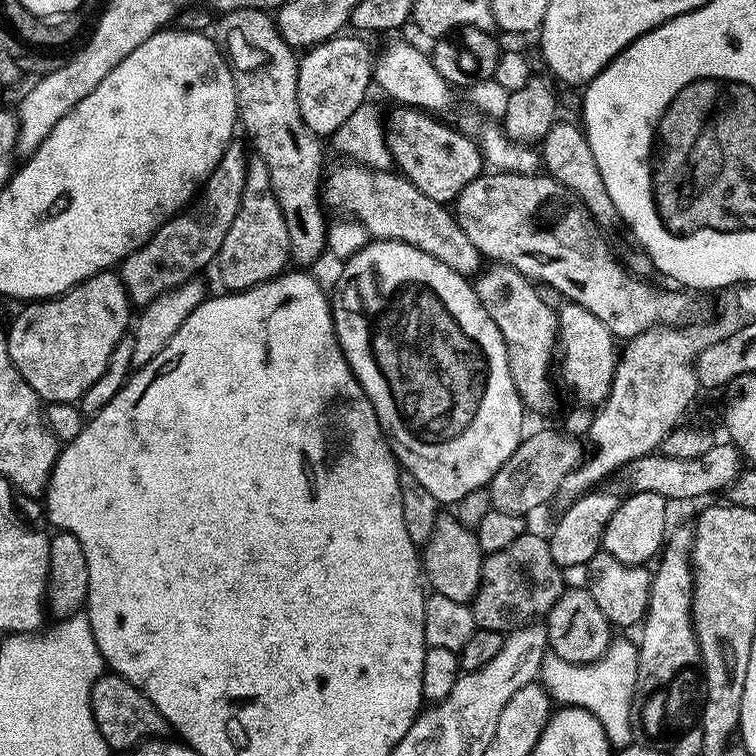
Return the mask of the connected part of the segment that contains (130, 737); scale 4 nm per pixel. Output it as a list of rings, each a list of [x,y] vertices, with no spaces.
[[[105,674],[96,679],[90,694],[90,706],[94,714],[94,722],[113,753],[127,753],[129,748],[135,748],[146,740],[163,737],[170,728],[166,718],[158,714],[154,702],[150,702],[150,698],[142,694],[142,690],[126,682],[126,678],[115,674]]]

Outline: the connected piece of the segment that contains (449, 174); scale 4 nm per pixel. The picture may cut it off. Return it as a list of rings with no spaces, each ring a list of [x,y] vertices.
[[[396,106],[393,109],[393,112],[386,116],[384,141],[388,143],[393,165],[398,169],[399,175],[418,186],[418,190],[422,190],[426,198],[434,198],[434,202],[445,206],[451,205],[458,198],[458,194],[462,194],[462,190],[466,190],[466,186],[470,186],[470,182],[474,182],[474,178],[478,178],[485,171],[486,165],[480,154],[479,143],[473,137],[472,141],[466,133],[443,124],[440,118],[425,112],[423,108]]]

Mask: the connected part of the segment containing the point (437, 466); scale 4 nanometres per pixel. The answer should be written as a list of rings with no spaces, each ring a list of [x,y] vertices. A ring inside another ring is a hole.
[[[369,239],[368,244],[362,246],[362,250],[358,250],[358,254],[343,261],[341,268],[344,269],[341,270],[340,281],[336,284],[336,296],[334,292],[330,300],[334,330],[350,370],[358,378],[366,398],[370,398],[370,402],[378,414],[378,422],[382,426],[384,435],[388,438],[388,443],[392,445],[392,453],[396,455],[397,464],[403,471],[414,474],[414,478],[418,478],[418,482],[422,482],[422,486],[426,486],[426,490],[430,490],[430,494],[434,494],[437,504],[441,506],[447,506],[447,504],[455,506],[459,500],[466,498],[466,494],[479,488],[487,489],[488,485],[492,483],[494,474],[498,474],[498,470],[502,470],[506,458],[510,458],[510,454],[514,454],[514,450],[520,445],[521,439],[525,435],[524,412],[526,413],[526,405],[520,399],[518,390],[512,381],[506,342],[502,338],[498,326],[494,326],[494,318],[490,318],[490,314],[486,314],[473,281],[467,276],[450,270],[450,266],[446,266],[446,262],[438,262],[438,258],[426,254],[426,250],[418,250],[418,246],[410,246],[406,242],[397,240]]]

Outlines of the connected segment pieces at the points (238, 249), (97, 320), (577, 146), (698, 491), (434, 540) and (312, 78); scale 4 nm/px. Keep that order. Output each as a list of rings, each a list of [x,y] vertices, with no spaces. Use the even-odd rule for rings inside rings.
[[[259,158],[249,159],[242,202],[238,206],[238,214],[234,214],[234,222],[230,222],[230,230],[226,230],[226,238],[222,238],[214,269],[220,275],[221,282],[228,287],[225,289],[234,293],[272,280],[289,264],[290,238],[286,234],[286,222],[282,218],[278,198],[274,198],[272,193],[270,170],[266,170],[266,162]]]
[[[112,270],[96,272],[90,279],[83,280],[58,297],[28,302],[21,308],[24,309],[13,318],[12,325],[6,328],[10,358],[14,366],[18,366],[18,374],[26,378],[30,390],[34,390],[34,394],[38,394],[41,401],[48,404],[76,404],[80,401],[82,394],[86,394],[86,390],[90,390],[90,386],[102,375],[102,370],[106,370],[106,362],[110,362],[114,346],[129,331],[134,316],[128,292],[119,275]]]
[[[557,122],[552,125],[552,129],[544,135],[542,141],[542,168],[553,180],[566,186],[566,190],[573,192],[582,201],[586,210],[590,210],[590,214],[596,219],[601,229],[609,230],[608,228],[621,223],[618,210],[606,190],[606,182],[602,182],[598,162],[594,162],[594,150],[590,150],[590,142],[579,123],[563,124],[563,122]]]
[[[731,442],[723,443],[713,443],[712,448],[706,450],[706,454],[702,454],[699,458],[670,458],[659,451],[655,451],[650,453],[649,456],[631,460],[626,466],[628,480],[632,483],[632,486],[630,486],[631,491],[641,492],[642,494],[658,494],[663,500],[669,502],[675,502],[675,500],[696,500],[699,496],[712,496],[715,492],[723,493],[742,471],[742,457],[736,449],[736,445]]]
[[[444,514],[436,522],[434,534],[422,548],[422,572],[432,583],[432,592],[451,598],[453,602],[471,605],[480,585],[480,571],[484,565],[485,553],[478,546],[478,538],[473,529],[462,526],[455,515]]]
[[[356,34],[348,35],[331,36],[326,42],[307,49],[298,60],[298,108],[306,126],[310,126],[314,135],[321,138],[330,138],[340,129],[342,122],[346,122],[346,118],[365,103],[367,96],[364,95],[374,84],[374,51],[364,41],[367,39]]]

